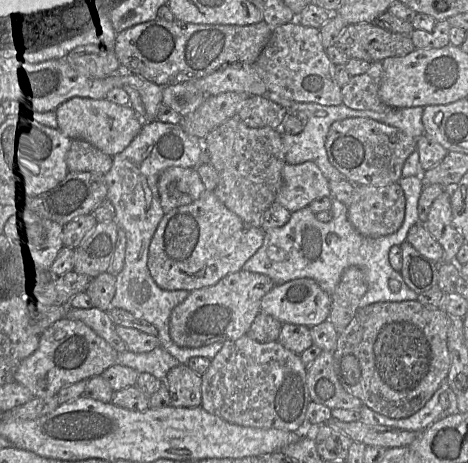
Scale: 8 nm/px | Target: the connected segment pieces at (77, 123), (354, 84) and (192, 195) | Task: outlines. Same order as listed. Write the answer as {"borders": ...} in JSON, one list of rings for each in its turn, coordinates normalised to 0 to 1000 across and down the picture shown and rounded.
{"borders":[[[[156,210],[126,229],[126,276],[154,300],[179,300],[218,328],[246,337],[261,328],[297,289],[308,259],[274,229],[224,212]]],[[[795,134],[784,156],[750,166],[729,192],[731,222],[756,238],[821,242],[833,235],[855,235],[831,231],[814,218],[808,197],[816,160],[816,134]]],[[[361,361],[338,387],[338,415],[350,458],[421,432],[440,406],[412,361]]]]}

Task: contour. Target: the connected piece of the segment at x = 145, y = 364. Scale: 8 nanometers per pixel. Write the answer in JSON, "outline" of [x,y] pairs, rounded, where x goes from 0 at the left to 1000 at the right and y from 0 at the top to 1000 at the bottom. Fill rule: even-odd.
{"outline":[[[338,747],[321,760],[286,762],[265,758],[252,762],[250,786],[280,793],[295,806],[312,803],[353,825],[359,801],[385,786],[385,782],[346,747]]]}

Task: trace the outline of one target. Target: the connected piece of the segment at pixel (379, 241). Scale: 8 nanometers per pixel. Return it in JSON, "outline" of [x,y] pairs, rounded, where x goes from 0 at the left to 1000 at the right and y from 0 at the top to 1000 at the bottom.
{"outline":[[[900,380],[857,382],[850,397],[859,404],[865,428],[865,471],[857,490],[840,505],[793,514],[769,505],[744,475],[741,445],[712,430],[707,458],[712,469],[701,479],[686,479],[673,460],[658,447],[622,460],[618,477],[600,490],[564,497],[564,521],[549,544],[536,553],[519,575],[521,583],[564,592],[577,598],[590,613],[605,613],[637,600],[665,600],[701,635],[707,637],[722,616],[733,585],[746,575],[763,575],[780,590],[786,624],[767,652],[767,665],[803,652],[857,652],[868,648],[891,648],[893,635],[878,626],[861,605],[857,592],[844,585],[831,568],[831,540],[838,531],[855,531],[868,521],[874,495],[895,482],[893,434],[906,406]]]}

